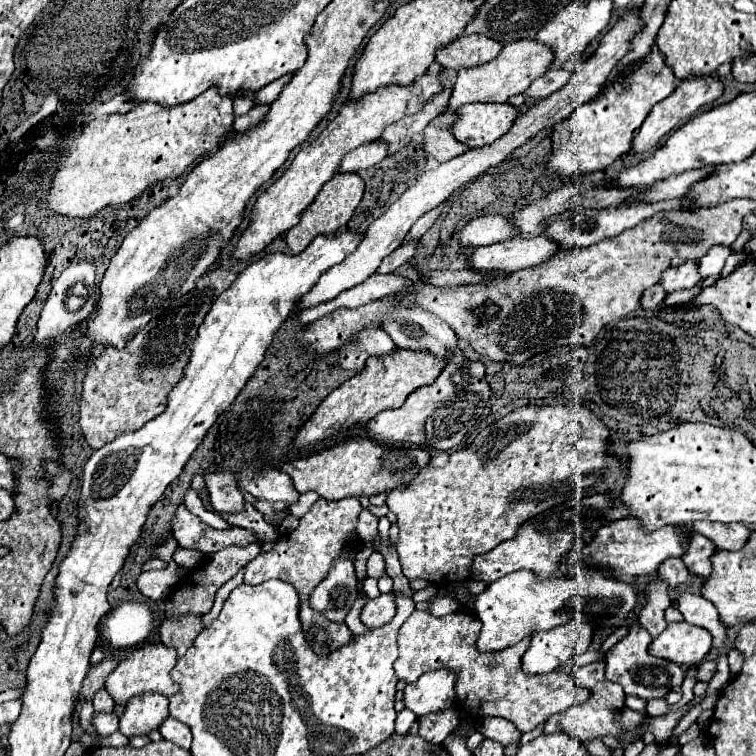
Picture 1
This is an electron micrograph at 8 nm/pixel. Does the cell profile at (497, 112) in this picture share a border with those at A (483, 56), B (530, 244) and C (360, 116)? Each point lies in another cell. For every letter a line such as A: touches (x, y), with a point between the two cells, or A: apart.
A: apart
B: apart
C: apart

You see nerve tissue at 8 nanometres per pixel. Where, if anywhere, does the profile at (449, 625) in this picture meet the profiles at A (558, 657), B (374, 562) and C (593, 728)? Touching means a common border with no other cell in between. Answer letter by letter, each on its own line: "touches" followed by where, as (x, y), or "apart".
A: touches (532, 673)
B: apart
C: touches (575, 704)

